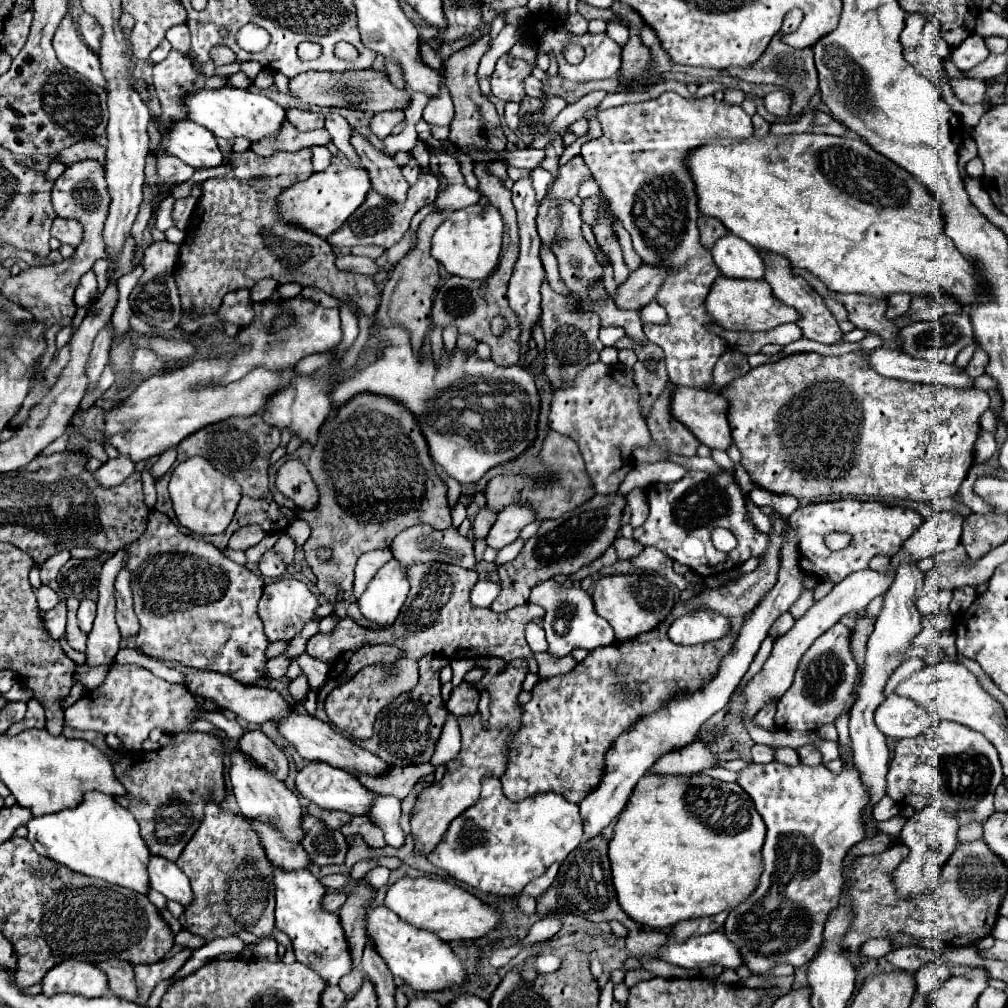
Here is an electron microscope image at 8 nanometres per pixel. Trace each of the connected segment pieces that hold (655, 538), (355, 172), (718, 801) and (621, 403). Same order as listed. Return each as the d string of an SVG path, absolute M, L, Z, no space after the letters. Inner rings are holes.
M689 470L677 482L649 486L647 500L649 500L649 516L639 528L633 530L633 538L643 546L659 548L671 560L689 566L695 574L699 574L703 578L721 574L721 568L729 570L733 566L739 566L741 562L749 560L751 556L759 556L767 548L767 534L757 532L753 528L753 524L747 520L745 506L741 506L745 502L745 496L731 472L723 472L723 474L715 476L715 474L707 474L707 472ZM727 516L743 516L743 526L737 530L739 534L735 532L735 538L737 538L735 550L719 552L711 544L711 530L713 530L713 526L729 528ZM743 540L755 540L755 544L743 544Z
M331 164L323 172L311 174L303 182L295 182L285 192L281 192L277 210L279 218L287 224L295 224L307 232L313 232L321 238L327 238L331 232L341 228L341 224L363 204L371 184L367 180L367 172L361 168L353 168L351 164Z
M645 774L621 812L609 842L609 860L619 904L635 922L655 930L667 930L677 922L707 918L725 910L731 912L759 886L763 874L763 838L765 824L739 784L719 782L705 774L687 780L685 776Z
M597 360L583 368L573 382L563 382L551 402L551 428L577 442L597 494L617 492L633 468L633 448L651 444L649 428L641 414L641 394L633 376L633 368L619 370Z

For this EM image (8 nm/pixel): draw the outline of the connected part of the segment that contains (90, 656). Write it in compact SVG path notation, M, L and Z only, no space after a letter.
M119 550L113 558L109 558L101 570L101 580L99 580L99 600L97 600L97 618L93 624L93 630L87 638L87 664L89 666L99 666L99 664L113 664L115 654L119 652L119 642L121 634L115 622L115 576L119 570L125 566L127 552Z

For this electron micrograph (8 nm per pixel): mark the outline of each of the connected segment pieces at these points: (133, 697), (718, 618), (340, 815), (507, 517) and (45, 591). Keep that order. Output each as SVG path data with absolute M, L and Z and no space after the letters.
M113 664L101 688L87 692L65 710L65 724L77 730L115 734L129 752L139 752L153 728L163 728L163 732L181 732L197 714L191 712L191 706L195 706L195 698L185 686L169 684L135 664Z
M697 610L681 616L669 628L669 636L675 644L697 644L711 642L723 636L729 628L729 620L713 610Z
M309 808L309 814L315 816L315 818L319 818L319 820L323 820L329 828L337 828L337 830L341 830L341 826L351 820L351 816L345 814L345 812L323 810L323 808Z
M505 508L503 512L497 514L497 522L493 524L493 528L485 538L487 546L493 550L501 550L503 546L515 542L523 526L527 526L529 522L533 520L527 508Z
M49 586L37 588L35 594L37 594L37 602L39 602L41 612L47 612L47 610L51 610L51 608L57 604L57 594L55 594Z

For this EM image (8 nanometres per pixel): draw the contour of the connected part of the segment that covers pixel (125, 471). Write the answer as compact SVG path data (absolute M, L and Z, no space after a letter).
M119 456L117 460L109 460L107 464L103 464L95 472L95 480L103 488L113 488L113 486L121 484L131 472L133 472L131 460L127 460L127 456Z

